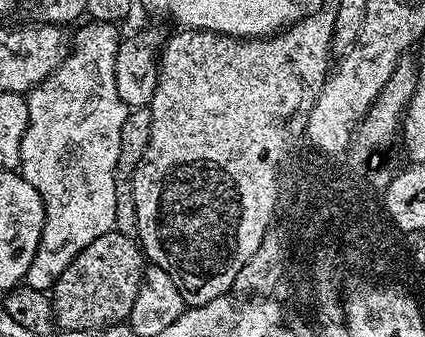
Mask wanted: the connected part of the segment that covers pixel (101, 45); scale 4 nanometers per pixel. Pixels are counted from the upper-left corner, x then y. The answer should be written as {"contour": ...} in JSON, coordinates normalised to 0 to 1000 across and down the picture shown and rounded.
{"contour":[[[202,65],[202,80],[184,77],[179,83],[181,107],[172,116],[172,142],[160,142],[158,160],[146,172],[144,190],[111,226],[99,246],[89,246],[85,258],[66,273],[59,309],[64,312],[64,335],[68,338],[68,368],[49,409],[45,430],[45,510],[54,528],[73,543],[89,564],[92,585],[106,611],[106,665],[99,674],[96,721],[87,733],[80,772],[73,774],[71,795],[56,828],[56,849],[73,858],[92,858],[113,866],[134,840],[134,828],[148,810],[148,798],[158,798],[158,786],[167,786],[167,774],[193,745],[205,739],[205,727],[214,727],[214,715],[224,715],[224,703],[242,703],[242,691],[268,682],[278,671],[275,662],[275,507],[280,510],[280,418],[289,407],[289,359],[299,359],[306,320],[280,288],[280,276],[271,264],[271,169],[275,166],[275,131],[280,125],[278,83],[261,68],[221,68]]]}

